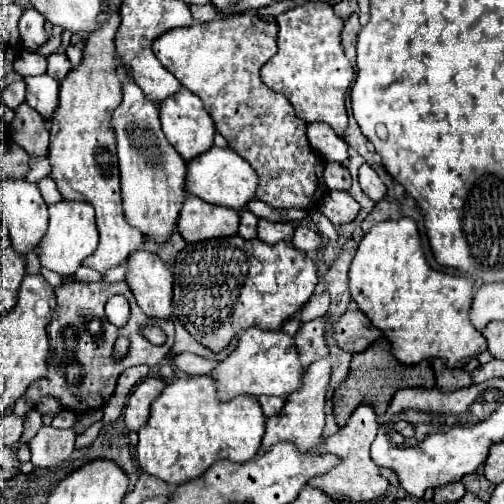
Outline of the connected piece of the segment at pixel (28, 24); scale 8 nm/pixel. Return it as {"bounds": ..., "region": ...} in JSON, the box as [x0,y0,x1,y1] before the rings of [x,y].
{"bounds":[18,8,48,50],"region":[[[34,8],[24,10],[18,28],[20,28],[22,44],[26,48],[30,48],[30,50],[36,48],[36,46],[40,46],[40,44],[44,44],[48,40],[46,30],[44,30],[44,18]]]}

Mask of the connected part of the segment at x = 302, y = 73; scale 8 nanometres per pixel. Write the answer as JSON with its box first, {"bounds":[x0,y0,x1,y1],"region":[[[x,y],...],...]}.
{"bounds":[262,2,354,136],"region":[[[306,2],[302,6],[296,6],[280,16],[276,16],[278,22],[278,52],[272,56],[264,68],[262,68],[262,82],[272,88],[278,94],[284,94],[288,102],[294,106],[296,116],[304,120],[306,124],[312,122],[324,122],[328,124],[338,136],[344,134],[348,128],[348,116],[346,116],[346,90],[350,82],[354,80],[354,68],[344,56],[342,44],[340,44],[340,32],[344,26],[344,20],[338,18],[332,8],[326,2]]]}

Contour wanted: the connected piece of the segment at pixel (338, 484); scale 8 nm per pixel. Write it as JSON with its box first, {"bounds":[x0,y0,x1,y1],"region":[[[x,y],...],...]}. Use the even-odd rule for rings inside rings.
{"bounds":[310,404,388,502],"region":[[[360,404],[354,410],[354,414],[350,416],[350,420],[346,422],[346,426],[340,428],[334,436],[330,436],[320,446],[320,452],[340,454],[342,462],[336,468],[332,468],[332,472],[310,480],[310,484],[322,486],[322,488],[326,488],[326,492],[330,492],[330,496],[336,496],[336,500],[346,500],[346,502],[372,500],[372,498],[384,494],[388,488],[388,480],[380,476],[380,466],[376,466],[376,462],[370,458],[370,444],[374,442],[376,434],[378,434],[378,416],[376,416],[374,408],[370,404]]]}

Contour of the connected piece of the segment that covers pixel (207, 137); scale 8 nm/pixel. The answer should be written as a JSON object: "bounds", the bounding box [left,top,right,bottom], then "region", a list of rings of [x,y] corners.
{"bounds":[160,88,214,160],"region":[[[180,88],[176,94],[160,102],[160,122],[162,122],[162,132],[166,134],[168,142],[176,148],[176,152],[184,160],[192,160],[196,154],[204,152],[214,142],[214,124],[212,124],[210,114],[204,110],[202,100],[186,88]]]}

